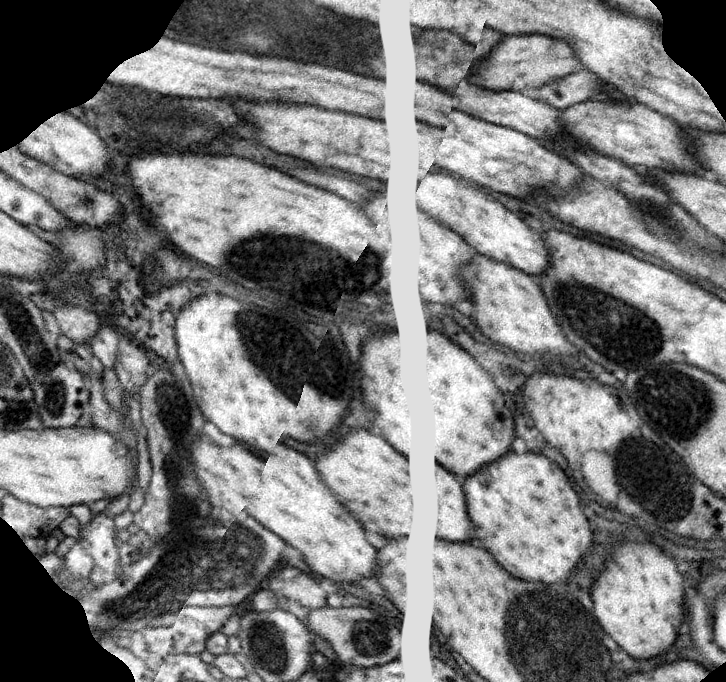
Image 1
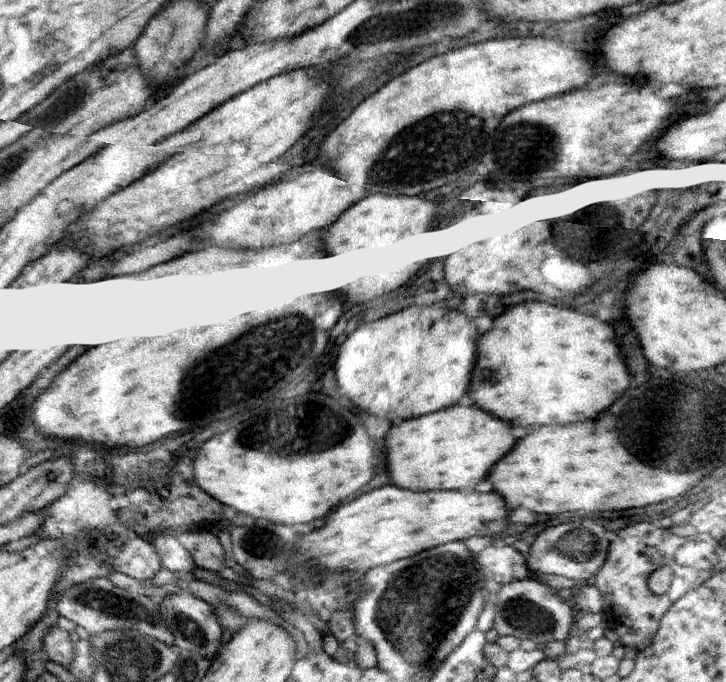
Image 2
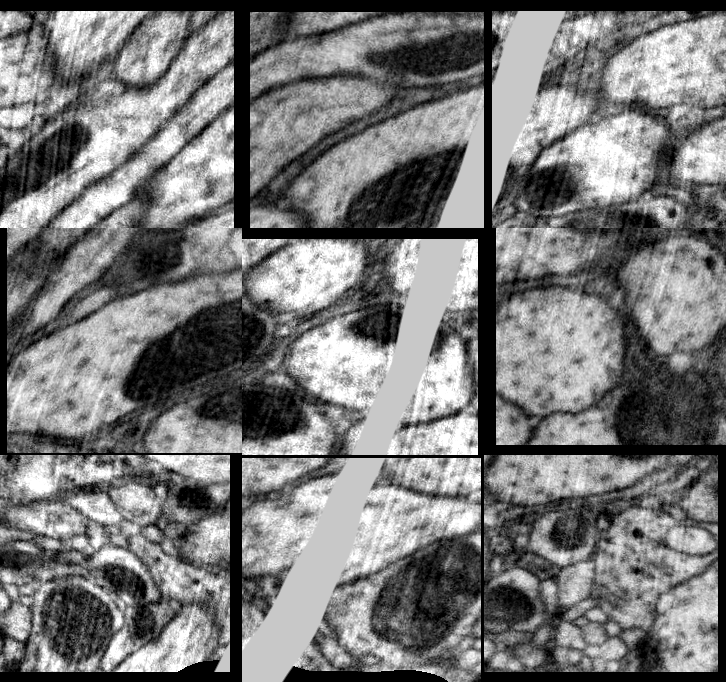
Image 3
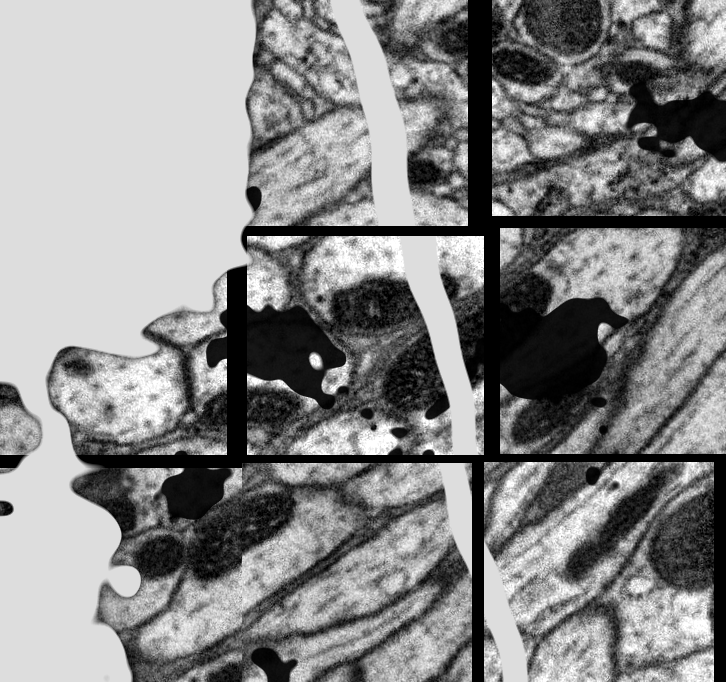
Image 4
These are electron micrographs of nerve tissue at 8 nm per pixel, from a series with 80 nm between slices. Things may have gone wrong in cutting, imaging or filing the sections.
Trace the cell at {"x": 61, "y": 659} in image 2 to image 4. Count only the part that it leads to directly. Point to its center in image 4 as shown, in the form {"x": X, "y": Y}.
{"x": 652, "y": 31}

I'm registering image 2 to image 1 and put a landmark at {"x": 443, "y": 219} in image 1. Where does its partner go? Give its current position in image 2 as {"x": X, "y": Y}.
{"x": 283, "y": 233}

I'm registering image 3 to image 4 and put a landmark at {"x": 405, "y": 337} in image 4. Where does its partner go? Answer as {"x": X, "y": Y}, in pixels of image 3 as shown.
{"x": 238, "y": 369}

